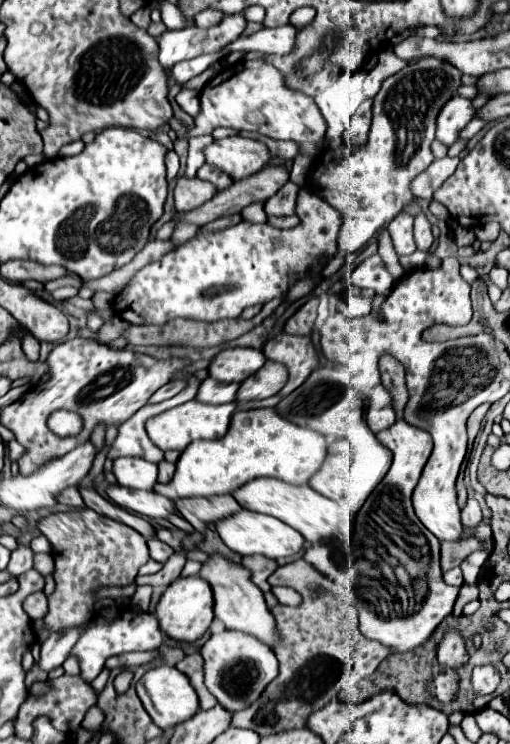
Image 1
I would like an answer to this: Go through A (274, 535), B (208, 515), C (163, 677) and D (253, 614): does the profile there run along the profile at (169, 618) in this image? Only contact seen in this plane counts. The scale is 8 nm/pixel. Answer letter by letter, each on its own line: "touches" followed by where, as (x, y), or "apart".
A: apart
B: apart
C: apart
D: touches (210, 590)

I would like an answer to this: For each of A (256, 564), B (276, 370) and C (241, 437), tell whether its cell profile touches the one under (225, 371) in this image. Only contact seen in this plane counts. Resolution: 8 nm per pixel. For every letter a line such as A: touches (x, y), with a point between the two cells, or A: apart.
A: apart
B: touches (254, 372)
C: apart

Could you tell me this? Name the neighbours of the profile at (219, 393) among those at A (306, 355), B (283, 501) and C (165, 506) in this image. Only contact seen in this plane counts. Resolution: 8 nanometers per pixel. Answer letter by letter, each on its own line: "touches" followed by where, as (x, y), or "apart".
A: apart
B: apart
C: apart

